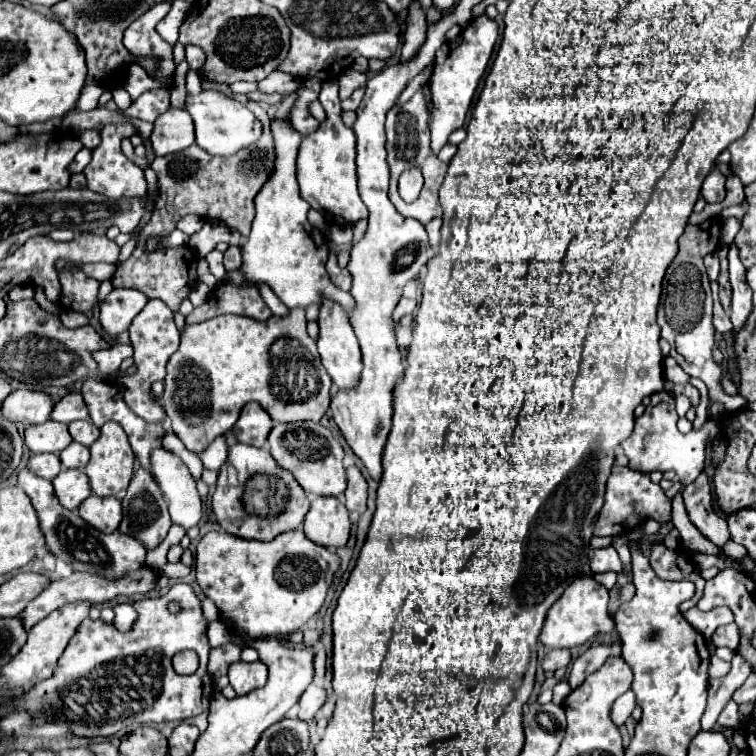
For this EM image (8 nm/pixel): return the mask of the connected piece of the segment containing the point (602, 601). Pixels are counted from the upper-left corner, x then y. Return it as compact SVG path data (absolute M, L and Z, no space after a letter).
M592 576L576 578L566 592L562 592L560 600L556 600L550 606L550 612L546 614L546 624L542 626L540 632L540 642L546 648L566 648L571 649L574 646L582 646L596 634L610 634L612 642L618 642L618 634L614 632L614 620L608 616L608 590L598 584Z

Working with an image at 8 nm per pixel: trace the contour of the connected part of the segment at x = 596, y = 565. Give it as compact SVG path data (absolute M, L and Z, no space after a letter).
M606 546L606 548L600 548L600 550L594 550L594 556L590 560L590 570L596 574L596 572L608 572L608 570L614 570L614 572L620 572L622 570L622 562L614 550L614 546Z

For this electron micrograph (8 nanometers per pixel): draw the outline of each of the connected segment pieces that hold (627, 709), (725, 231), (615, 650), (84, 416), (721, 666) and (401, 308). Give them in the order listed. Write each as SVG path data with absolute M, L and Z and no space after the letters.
M628 690L628 692L624 692L622 696L618 696L618 700L614 700L612 710L610 710L612 722L614 722L616 726L622 726L622 724L626 722L626 718L632 714L634 708L636 708L636 698L634 698L634 692Z
M728 218L722 222L722 242L730 244L734 240L734 236L738 234L738 228L740 228L740 220L736 218Z
M608 644L608 646L596 646L596 648L588 648L574 664L572 664L572 672L568 676L568 684L570 688L578 688L592 672L596 672L604 660L608 656L618 656L620 654L620 644Z
M70 392L62 400L56 402L52 410L52 418L64 424L70 424L74 420L88 420L88 408L78 392Z
M712 656L712 660L710 660L710 676L720 678L720 676L726 676L728 672L730 672L730 662L724 662L724 660Z
M402 296L400 302L398 302L398 306L396 306L396 310L394 310L394 326L400 322L400 318L404 314L412 314L414 308L416 308L416 300L408 298L408 296Z

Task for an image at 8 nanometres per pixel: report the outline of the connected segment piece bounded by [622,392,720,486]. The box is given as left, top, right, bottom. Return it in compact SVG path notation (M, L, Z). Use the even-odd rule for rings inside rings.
M658 392L652 394L650 404L646 406L644 414L636 420L634 432L622 442L622 448L628 456L628 466L632 470L638 472L652 472L652 470L674 470L680 478L680 482L686 486L690 484L694 478L698 478L704 470L704 462L706 462L706 442L710 442L714 436L718 436L720 426L716 424L716 420L708 420L708 426L702 426L700 430L694 430L690 434L682 434L676 428L678 422L678 414L674 410L674 398L668 392Z

